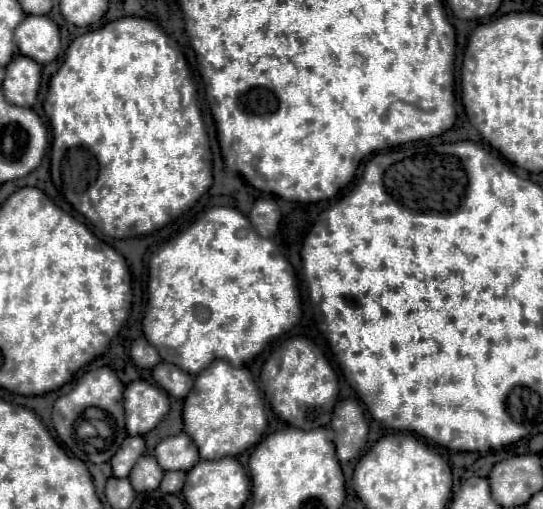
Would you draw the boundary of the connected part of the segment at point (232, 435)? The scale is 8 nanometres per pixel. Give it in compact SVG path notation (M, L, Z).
M225 360L211 362L209 368L197 374L195 386L185 398L183 424L185 432L197 442L203 460L217 460L227 454L237 456L255 446L267 428L267 418L251 372L247 368L233 368Z

